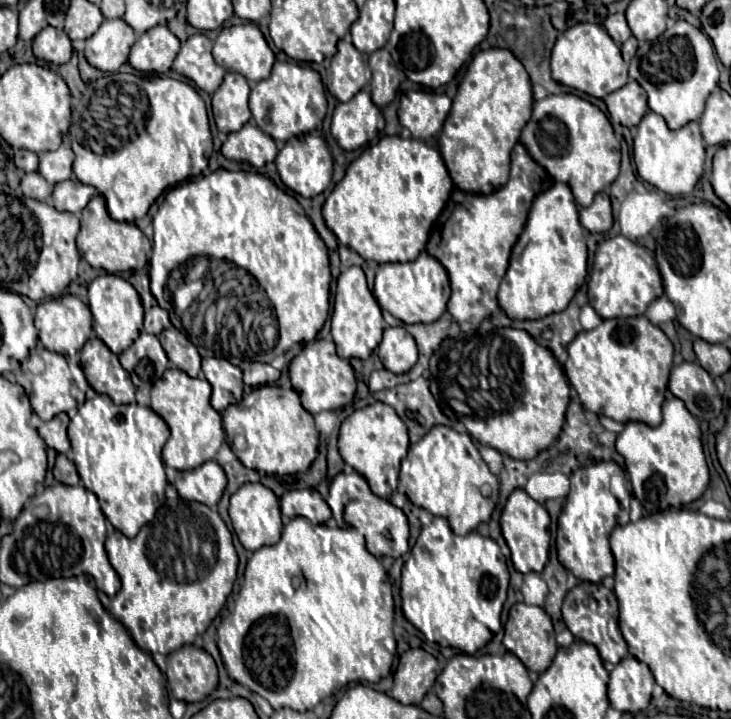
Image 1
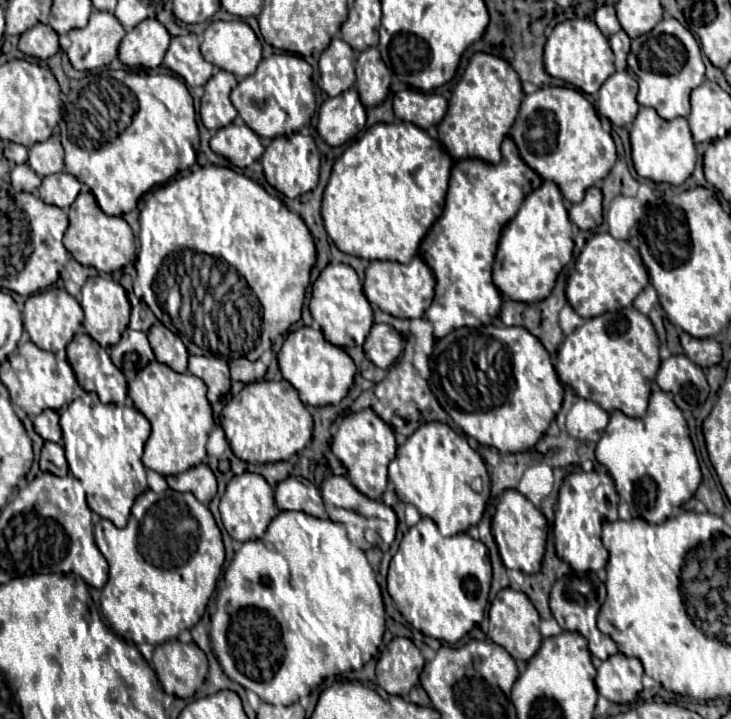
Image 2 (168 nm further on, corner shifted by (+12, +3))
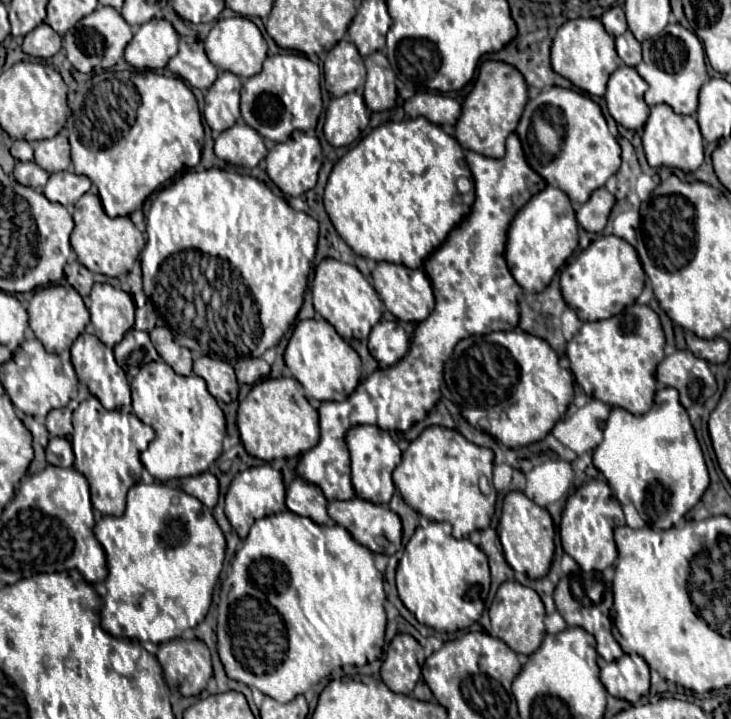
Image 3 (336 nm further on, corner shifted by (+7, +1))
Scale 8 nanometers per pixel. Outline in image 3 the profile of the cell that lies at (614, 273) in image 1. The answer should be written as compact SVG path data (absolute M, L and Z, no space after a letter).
M601 236L583 250L561 272L561 292L565 302L583 320L603 320L615 316L625 306L633 304L645 286L645 272L635 248L617 236Z

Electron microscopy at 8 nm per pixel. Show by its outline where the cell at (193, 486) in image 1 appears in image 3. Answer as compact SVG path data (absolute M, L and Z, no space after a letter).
M203 472L197 476L187 476L179 480L179 488L197 500L201 500L207 508L213 508L219 498L219 482L211 472Z

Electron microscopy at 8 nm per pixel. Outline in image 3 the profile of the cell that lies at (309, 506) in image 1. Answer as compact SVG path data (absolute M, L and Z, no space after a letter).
M295 478L287 487L285 504L291 512L299 516L307 516L317 524L325 524L329 520L325 504L317 500L317 486L305 482L303 478Z

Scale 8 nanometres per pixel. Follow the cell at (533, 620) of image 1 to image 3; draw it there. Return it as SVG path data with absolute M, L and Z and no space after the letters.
M503 582L491 608L488 608L488 614L491 622L490 635L509 644L513 652L529 656L541 646L541 640L545 636L545 608L535 590L521 586L519 582Z

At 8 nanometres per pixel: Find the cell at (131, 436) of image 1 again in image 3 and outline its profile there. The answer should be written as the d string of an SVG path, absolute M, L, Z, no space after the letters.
M89 396L73 412L73 436L71 446L75 452L75 470L81 472L91 486L91 504L101 514L123 516L127 504L127 492L133 484L141 482L143 464L139 454L153 440L153 428L141 422L133 422L129 414L119 410L105 410L95 396Z

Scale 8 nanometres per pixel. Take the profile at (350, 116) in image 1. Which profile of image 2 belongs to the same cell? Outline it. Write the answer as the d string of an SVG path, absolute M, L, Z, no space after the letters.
M354 88L328 98L318 110L318 133L326 144L342 146L365 128L367 112Z

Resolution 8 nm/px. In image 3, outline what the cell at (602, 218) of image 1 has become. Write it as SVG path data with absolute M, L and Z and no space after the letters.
M597 188L585 204L577 206L577 222L587 232L603 232L613 204L615 204L615 196L605 188Z

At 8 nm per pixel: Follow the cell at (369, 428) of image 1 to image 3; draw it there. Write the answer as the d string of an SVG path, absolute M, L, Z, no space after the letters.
M353 426L347 436L347 448L351 454L351 476L353 488L359 498L369 500L373 504L387 504L395 492L391 472L401 462L401 450L391 438L391 434L377 426Z

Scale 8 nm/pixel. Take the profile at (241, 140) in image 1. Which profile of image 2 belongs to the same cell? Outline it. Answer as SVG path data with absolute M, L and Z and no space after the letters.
M230 124L230 126L220 128L212 136L210 148L216 154L228 158L238 168L250 166L264 152L264 146L262 146L258 134L248 130L246 124Z

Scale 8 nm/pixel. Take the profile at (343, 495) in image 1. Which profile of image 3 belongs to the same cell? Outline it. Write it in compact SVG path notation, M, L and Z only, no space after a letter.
M356 496L349 500L331 500L327 508L329 508L329 516L371 552L395 554L401 548L401 520L387 506L371 504Z

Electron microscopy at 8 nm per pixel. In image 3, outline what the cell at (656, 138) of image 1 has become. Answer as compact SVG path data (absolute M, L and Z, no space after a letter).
M667 104L651 108L641 140L651 168L679 168L683 172L695 172L703 162L703 136L695 116L677 116Z

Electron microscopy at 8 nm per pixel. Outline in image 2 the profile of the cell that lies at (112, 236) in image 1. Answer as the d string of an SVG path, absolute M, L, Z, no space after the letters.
M82 190L70 206L70 226L64 234L64 246L82 266L92 266L98 272L116 272L130 264L136 254L136 240L126 220L104 214L90 190Z

